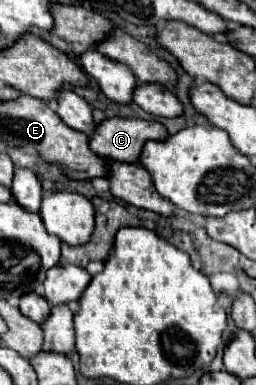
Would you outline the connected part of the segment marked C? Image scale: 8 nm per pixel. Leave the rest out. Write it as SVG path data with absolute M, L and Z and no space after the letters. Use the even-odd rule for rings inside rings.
M112 117L102 121L90 139L90 149L108 161L138 163L146 141L164 141L168 131L158 121Z

